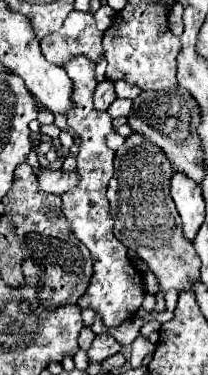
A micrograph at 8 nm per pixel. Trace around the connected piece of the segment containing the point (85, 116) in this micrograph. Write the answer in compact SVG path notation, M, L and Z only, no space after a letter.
M74 58L64 66L66 74L72 80L72 102L74 110L70 110L68 116L68 126L74 130L82 142L80 142L80 154L78 154L78 174L82 176L78 186L72 188L70 192L62 194L62 210L72 226L74 236L86 244L86 248L92 254L94 260L94 274L90 280L88 290L84 296L78 300L80 308L90 308L94 310L104 326L114 328L120 326L124 320L134 316L138 308L142 306L142 298L146 292L144 278L142 274L132 266L128 258L128 248L118 242L112 234L112 216L108 214L108 200L106 200L106 186L112 178L112 164L114 164L114 150L106 146L106 136L114 130L112 128L112 118L106 112L98 112L92 104L92 94L96 88L94 80L94 62L88 58Z

